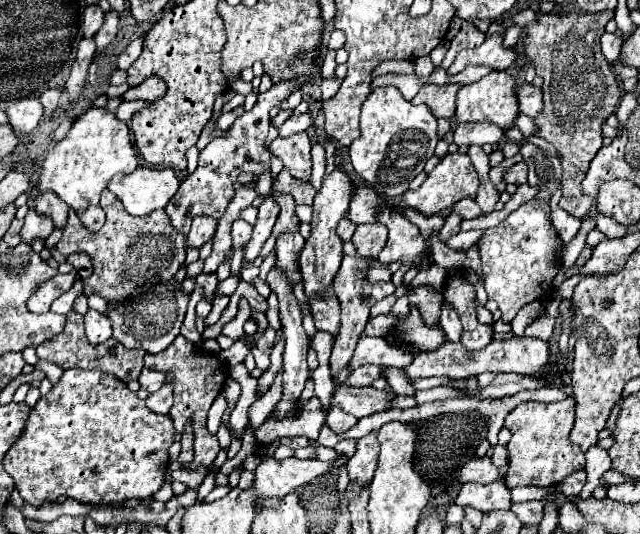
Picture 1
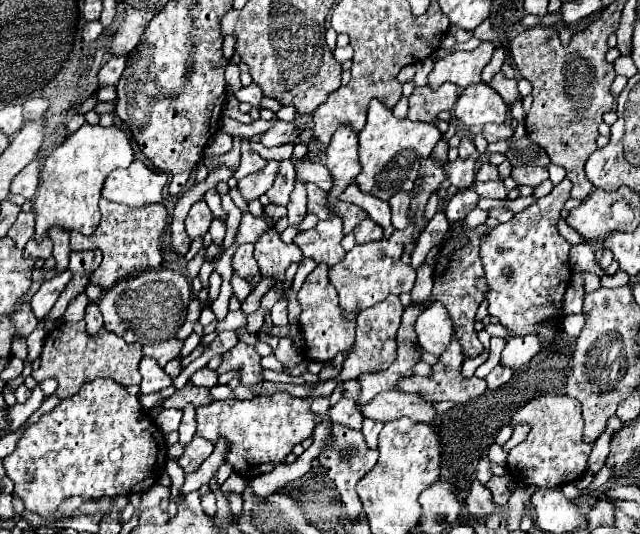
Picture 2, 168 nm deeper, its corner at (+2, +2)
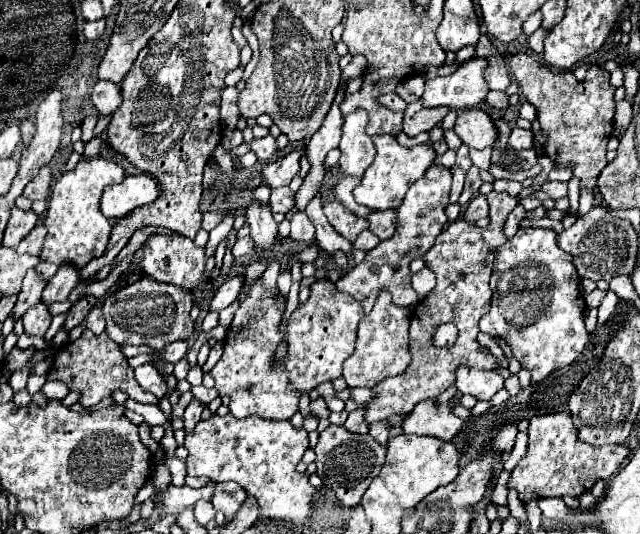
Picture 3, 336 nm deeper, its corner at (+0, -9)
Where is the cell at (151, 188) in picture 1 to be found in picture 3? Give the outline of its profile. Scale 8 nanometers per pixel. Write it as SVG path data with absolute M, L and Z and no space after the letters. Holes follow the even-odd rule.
M137 174L137 176L127 176L121 184L107 186L101 196L101 212L115 220L123 218L131 210L151 204L157 200L159 188L157 182L147 176L147 174Z

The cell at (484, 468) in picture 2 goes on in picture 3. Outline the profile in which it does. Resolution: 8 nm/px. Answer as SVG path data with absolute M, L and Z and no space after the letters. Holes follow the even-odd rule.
M501 472L495 486L493 486L493 494L491 494L491 500L493 504L497 506L507 506L507 480L509 480L509 472Z

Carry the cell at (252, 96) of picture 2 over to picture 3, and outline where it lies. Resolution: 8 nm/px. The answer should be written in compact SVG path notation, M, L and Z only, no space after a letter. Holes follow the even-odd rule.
M235 86L223 88L223 92L221 92L221 120L225 122L227 130L235 130L235 124L239 120L237 96L239 96L239 90Z

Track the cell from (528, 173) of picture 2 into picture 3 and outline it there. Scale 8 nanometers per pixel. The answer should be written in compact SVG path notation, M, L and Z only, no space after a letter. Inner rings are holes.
M545 182L543 184L543 192L547 192L549 198L559 200L559 198L567 196L567 184L565 182Z

